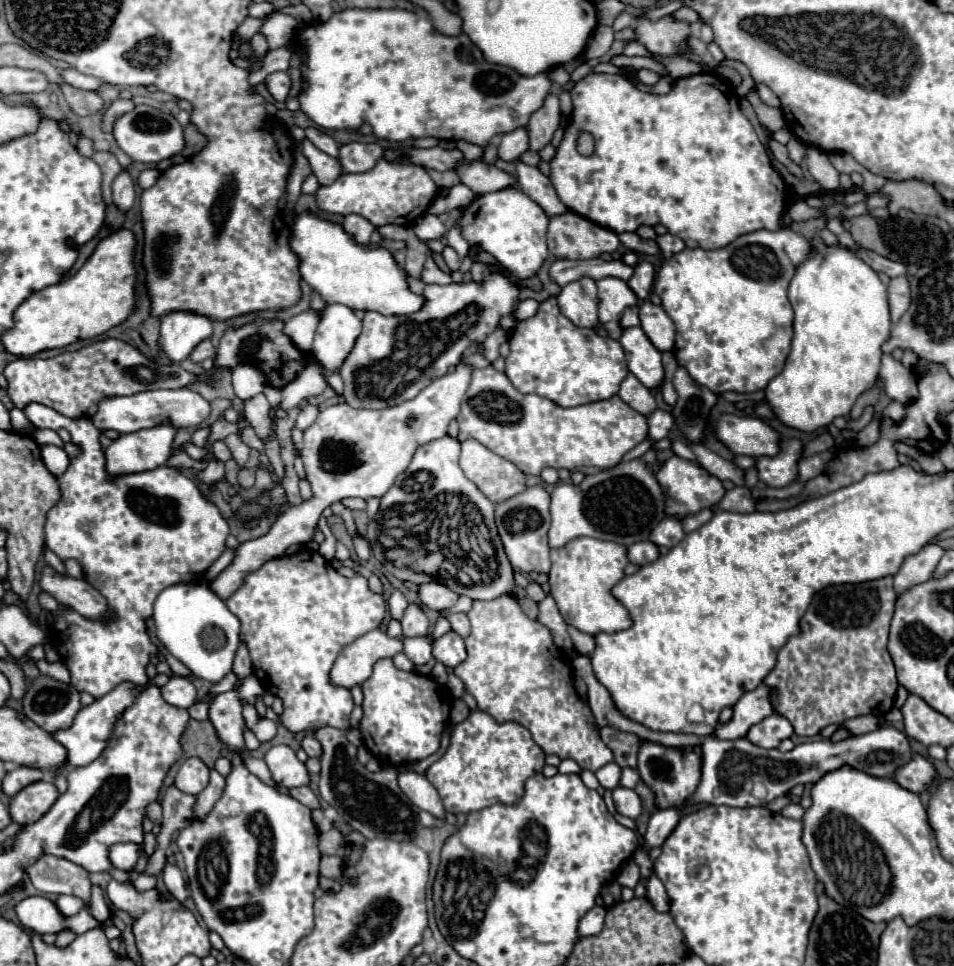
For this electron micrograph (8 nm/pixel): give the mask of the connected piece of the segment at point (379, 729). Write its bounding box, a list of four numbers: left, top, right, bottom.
[359,659,451,765]

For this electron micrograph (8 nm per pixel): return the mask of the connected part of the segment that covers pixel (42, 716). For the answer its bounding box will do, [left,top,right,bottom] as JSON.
[23,675,79,733]

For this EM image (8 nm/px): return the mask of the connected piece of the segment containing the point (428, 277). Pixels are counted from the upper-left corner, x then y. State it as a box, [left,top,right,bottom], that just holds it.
[421,253,451,285]

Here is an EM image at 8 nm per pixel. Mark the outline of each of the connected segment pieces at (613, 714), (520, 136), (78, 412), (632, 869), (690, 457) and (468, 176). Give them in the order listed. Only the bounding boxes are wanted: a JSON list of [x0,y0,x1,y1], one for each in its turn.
[[573,653,911,807],[499,127,529,161],[3,339,195,417],[617,861,641,889],[671,437,699,465],[455,161,517,195]]

